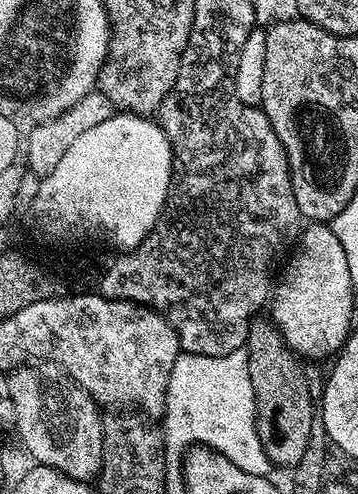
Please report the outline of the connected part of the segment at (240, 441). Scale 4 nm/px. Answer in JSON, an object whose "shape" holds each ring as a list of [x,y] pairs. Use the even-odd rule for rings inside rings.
{"shape":[[[244,347],[219,357],[181,353],[167,383],[163,423],[166,452],[184,452],[200,445],[221,452],[244,473],[270,474],[271,464],[267,453],[263,453],[257,432],[257,402],[255,389],[251,385],[251,373],[247,373]]]}

